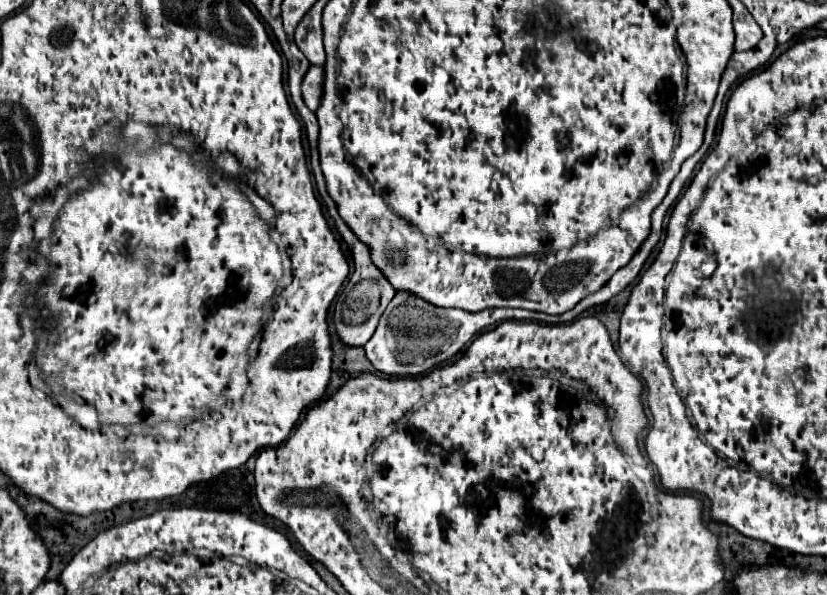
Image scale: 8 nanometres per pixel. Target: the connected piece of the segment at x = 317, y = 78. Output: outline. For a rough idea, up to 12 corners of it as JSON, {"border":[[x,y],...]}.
{"border":[[310,67],[302,97],[310,111],[322,101],[322,67]]}

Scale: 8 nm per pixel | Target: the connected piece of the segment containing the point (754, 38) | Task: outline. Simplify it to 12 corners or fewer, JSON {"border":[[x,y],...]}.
{"border":[[748,13],[748,49],[758,45],[762,29]]}

